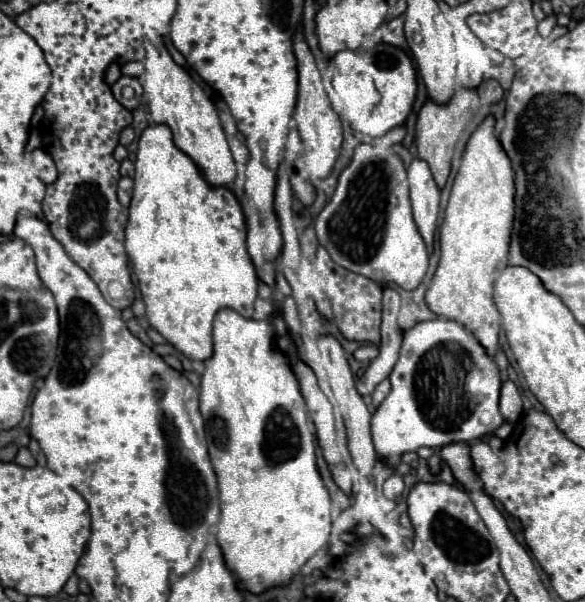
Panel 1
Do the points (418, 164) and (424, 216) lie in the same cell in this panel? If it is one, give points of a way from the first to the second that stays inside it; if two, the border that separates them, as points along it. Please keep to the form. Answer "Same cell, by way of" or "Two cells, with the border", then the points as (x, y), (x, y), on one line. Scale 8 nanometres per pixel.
Same cell, by way of (421, 190)

